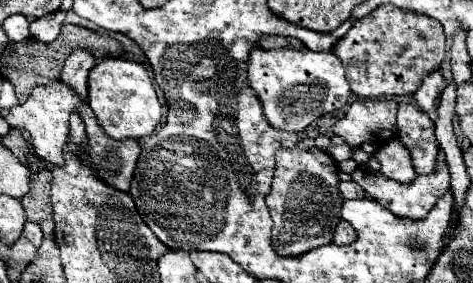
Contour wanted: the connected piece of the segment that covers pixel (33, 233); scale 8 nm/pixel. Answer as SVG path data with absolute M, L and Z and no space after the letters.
M25 223L25 229L23 229L23 235L33 243L33 245L41 245L41 241L43 241L43 233L41 233L41 229L39 229L39 225L35 225L35 223Z

